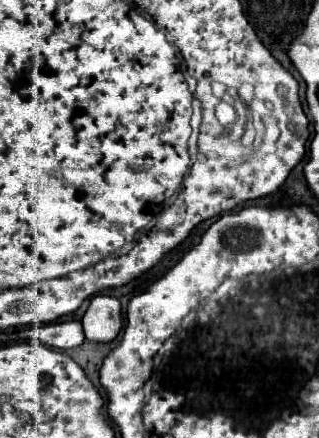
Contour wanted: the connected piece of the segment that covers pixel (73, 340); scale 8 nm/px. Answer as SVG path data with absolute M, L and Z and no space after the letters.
M65 321L65 323L47 323L31 327L31 339L39 339L43 345L55 349L71 349L79 347L85 335L81 321Z

